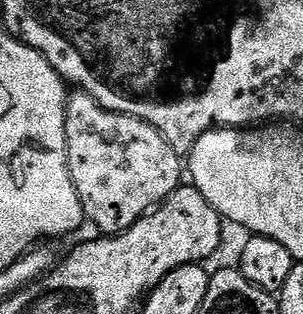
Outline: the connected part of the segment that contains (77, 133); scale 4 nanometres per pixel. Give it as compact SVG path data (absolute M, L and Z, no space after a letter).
M75 92L68 97L65 112L65 144L67 145L67 163L69 176L77 188L83 217L103 232L107 222L130 224L136 218L144 218L155 207L160 206L185 178L185 162L180 154L173 152L157 128L148 122L137 120L117 112L109 112L97 104L91 96Z

